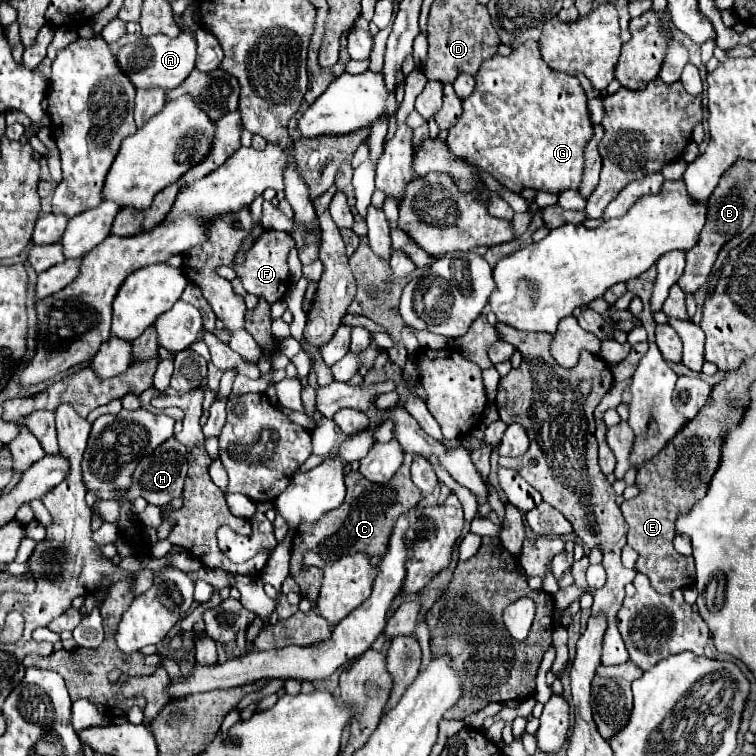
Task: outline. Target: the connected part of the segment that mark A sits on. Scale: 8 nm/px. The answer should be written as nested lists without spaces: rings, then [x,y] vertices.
[[[166,34],[138,38],[134,44],[126,44],[116,54],[120,70],[130,78],[134,88],[162,88],[172,90],[180,86],[194,68],[196,60],[196,40],[192,34],[180,34],[168,38]]]

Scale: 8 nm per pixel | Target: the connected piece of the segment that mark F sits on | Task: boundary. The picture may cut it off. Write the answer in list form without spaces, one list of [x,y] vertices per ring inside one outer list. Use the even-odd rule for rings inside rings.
[[[266,232],[246,254],[246,260],[236,266],[236,276],[242,280],[242,286],[248,294],[264,296],[268,302],[278,302],[288,290],[288,254],[294,248],[294,240],[286,232]]]

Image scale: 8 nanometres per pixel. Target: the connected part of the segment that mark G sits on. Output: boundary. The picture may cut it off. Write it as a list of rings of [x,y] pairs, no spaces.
[[[536,42],[518,46],[512,56],[496,54],[494,58],[488,58],[482,62],[474,78],[476,88],[470,98],[462,102],[462,118],[448,130],[448,144],[452,152],[476,162],[478,168],[512,192],[522,192],[524,188],[546,190],[552,194],[576,190],[584,172],[584,144],[592,138],[588,100],[578,78],[548,68]]]

